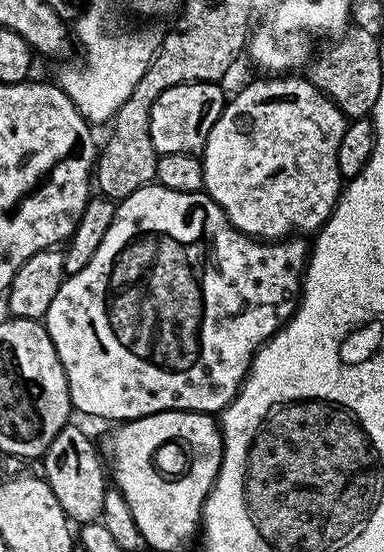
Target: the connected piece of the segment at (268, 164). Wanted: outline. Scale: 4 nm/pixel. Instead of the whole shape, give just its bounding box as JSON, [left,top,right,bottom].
[199,76,347,240]

